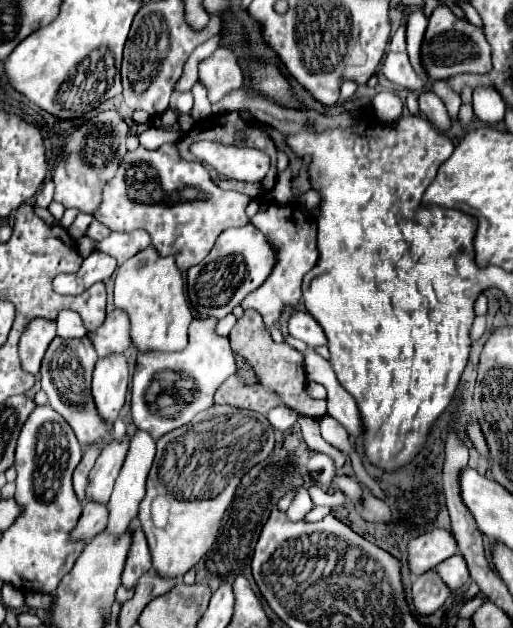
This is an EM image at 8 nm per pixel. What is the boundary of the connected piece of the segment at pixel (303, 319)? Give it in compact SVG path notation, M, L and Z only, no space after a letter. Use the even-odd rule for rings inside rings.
M295 311L295 313L289 317L287 331L289 331L291 337L305 341L309 347L327 343L321 325L319 325L309 313L305 313L305 311Z

